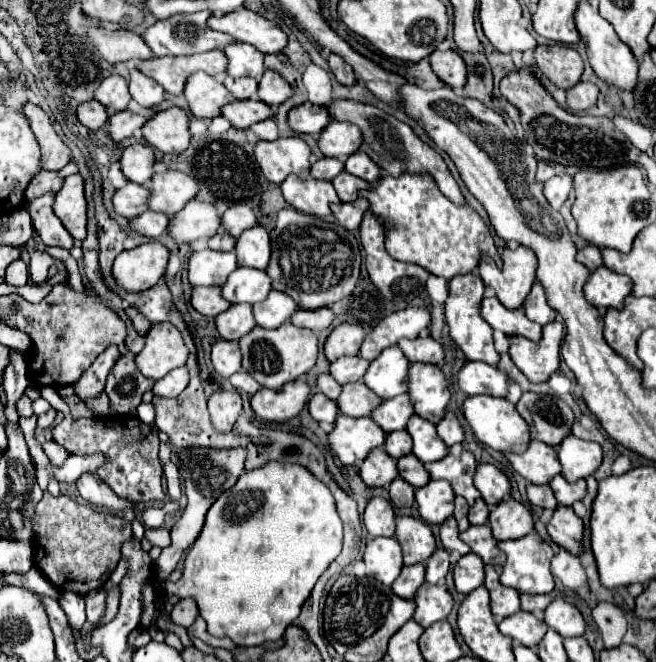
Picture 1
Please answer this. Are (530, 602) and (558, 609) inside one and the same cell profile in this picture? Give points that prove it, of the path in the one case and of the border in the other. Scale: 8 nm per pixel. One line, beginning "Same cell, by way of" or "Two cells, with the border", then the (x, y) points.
Two cells, with the border (541, 614), (546, 610), (546, 607), (548, 607), (548, 605), (552, 602), (554, 594)

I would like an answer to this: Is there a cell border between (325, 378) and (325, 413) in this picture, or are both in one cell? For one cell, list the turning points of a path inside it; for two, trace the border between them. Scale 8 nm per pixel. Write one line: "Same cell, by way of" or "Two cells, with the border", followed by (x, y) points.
Two cells, with the border (317, 392), (321, 392), (321, 394), (326, 395), (326, 397), (336, 400)

